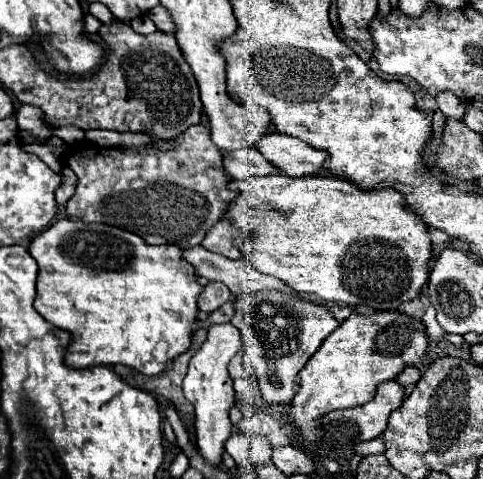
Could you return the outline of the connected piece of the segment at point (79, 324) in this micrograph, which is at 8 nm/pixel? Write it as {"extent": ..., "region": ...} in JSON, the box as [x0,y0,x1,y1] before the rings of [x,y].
{"extent":[29,219,203,375],"region":[[[61,219],[35,235],[29,253],[37,259],[37,313],[55,327],[73,333],[65,363],[75,369],[93,365],[127,365],[143,375],[159,375],[169,361],[189,351],[197,325],[197,297],[203,285],[197,283],[193,267],[181,259],[177,245],[149,245],[139,235],[111,227],[105,223],[83,223],[77,219]]]}

